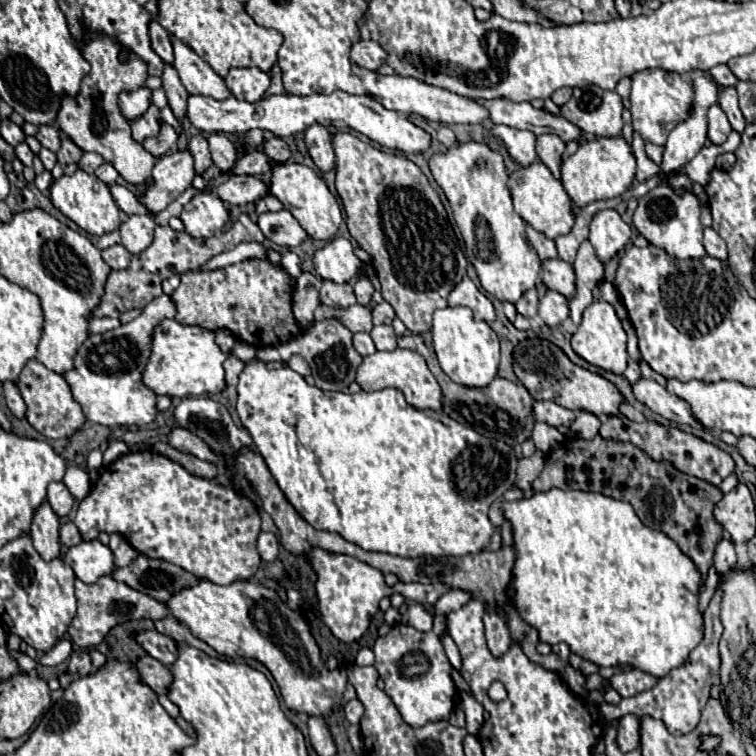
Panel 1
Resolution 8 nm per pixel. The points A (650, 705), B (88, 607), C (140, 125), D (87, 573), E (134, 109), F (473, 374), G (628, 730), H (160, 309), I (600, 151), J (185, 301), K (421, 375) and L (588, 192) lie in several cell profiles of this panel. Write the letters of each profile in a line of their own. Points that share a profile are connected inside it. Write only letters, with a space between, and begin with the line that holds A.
A
B
C
D
E
F
G
H
I L
J
K

